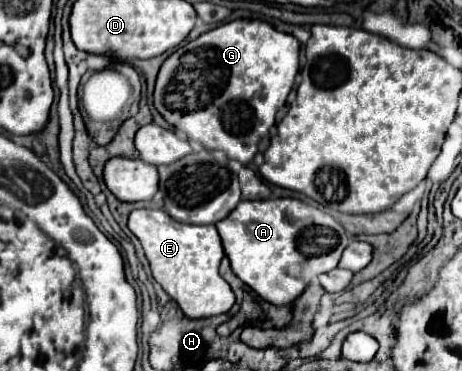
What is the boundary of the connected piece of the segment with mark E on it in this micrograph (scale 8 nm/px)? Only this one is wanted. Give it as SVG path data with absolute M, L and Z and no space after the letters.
M139 208L129 216L129 230L139 238L143 246L155 282L159 282L161 288L179 304L187 318L201 320L207 316L219 316L233 306L235 296L229 284L219 276L219 262L225 254L217 228L213 224L181 224L177 220L171 220L165 210Z

